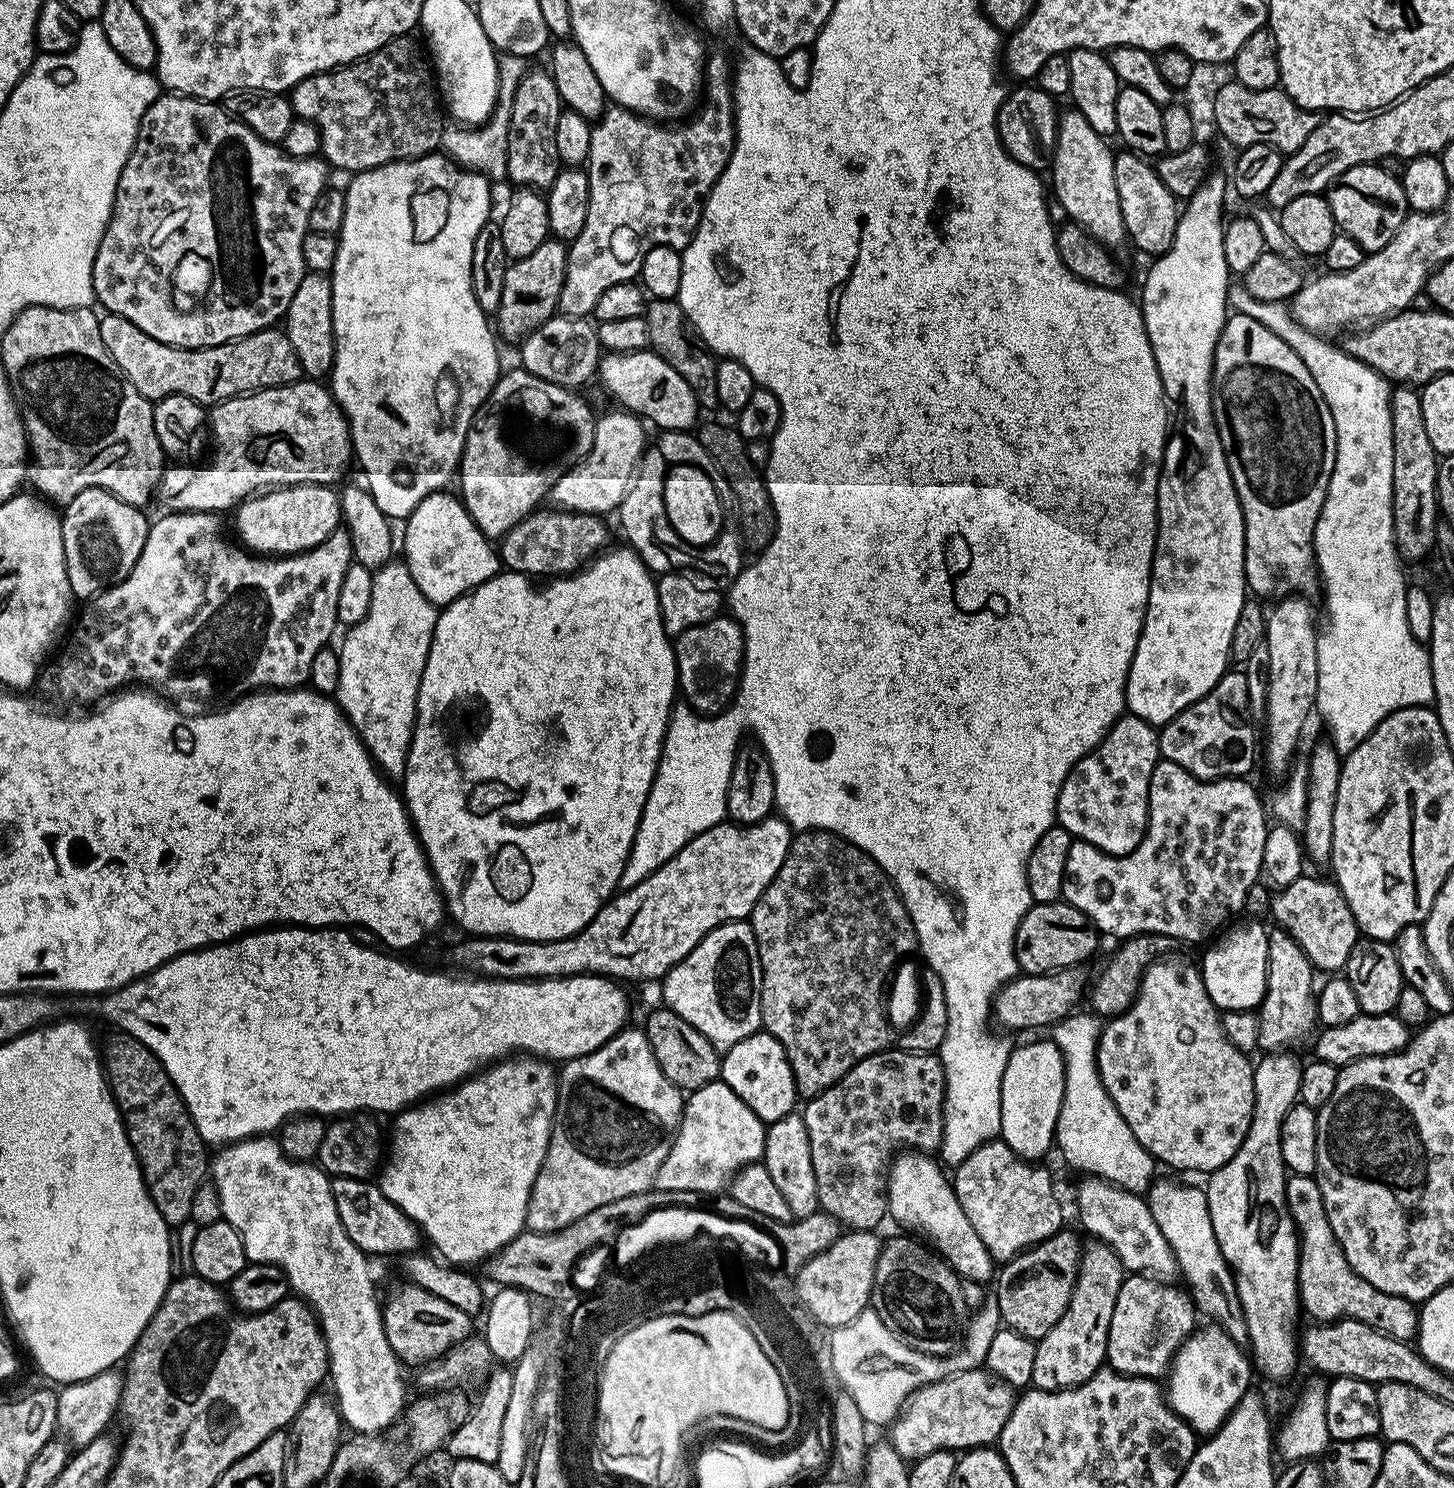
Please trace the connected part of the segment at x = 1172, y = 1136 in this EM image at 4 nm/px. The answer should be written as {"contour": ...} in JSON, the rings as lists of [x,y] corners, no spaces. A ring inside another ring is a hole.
{"contour":[[[1157,959],[1146,969],[1140,979],[1140,991],[1136,993],[1136,1001],[1130,1005],[1120,1016],[1113,1016],[1101,1027],[1100,1041],[1096,1051],[1096,1065],[1098,1074],[1102,1078],[1102,1086],[1106,1086],[1106,1094],[1118,1106],[1118,1114],[1126,1118],[1126,1126],[1138,1138],[1138,1142],[1161,1165],[1169,1164],[1172,1168],[1193,1168],[1196,1172],[1210,1174],[1216,1168],[1221,1168],[1234,1154],[1238,1154],[1238,1146],[1242,1146],[1242,1138],[1246,1138],[1246,1130],[1250,1130],[1250,1118],[1254,1114],[1254,1064],[1245,1053],[1228,1040],[1228,1033],[1224,1031],[1221,1013],[1216,1003],[1206,994],[1204,978],[1199,967],[1187,964],[1184,960]]]}

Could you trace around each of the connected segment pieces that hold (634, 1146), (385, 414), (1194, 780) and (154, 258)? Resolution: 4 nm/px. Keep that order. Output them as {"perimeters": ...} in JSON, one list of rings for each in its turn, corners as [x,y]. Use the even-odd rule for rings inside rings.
{"perimeters":[[[[625,1027],[624,1031],[607,1040],[598,1050],[569,1060],[559,1069],[556,1086],[556,1113],[552,1119],[550,1142],[546,1150],[546,1158],[534,1178],[534,1186],[530,1190],[528,1209],[526,1210],[526,1224],[533,1232],[557,1232],[570,1226],[570,1222],[582,1218],[582,1214],[590,1214],[590,1210],[598,1210],[598,1206],[606,1206],[606,1202],[614,1202],[614,1198],[626,1198],[626,1194],[647,1192],[656,1183],[658,1170],[662,1166],[662,1162],[666,1162],[666,1154],[670,1154],[670,1146],[680,1129],[685,1097],[682,1095],[681,1089],[672,1085],[666,1078],[666,1074],[662,1074],[662,1070],[654,1058],[654,1050],[650,1050],[648,1037],[639,1027],[632,1027]]],[[[433,154],[420,156],[416,160],[395,160],[365,172],[355,173],[348,191],[344,194],[346,218],[342,218],[342,226],[338,233],[338,258],[330,273],[336,335],[336,363],[333,364],[330,373],[330,391],[332,397],[340,403],[344,417],[348,419],[352,450],[358,464],[360,460],[360,468],[368,479],[366,487],[372,493],[374,502],[378,502],[378,510],[382,510],[382,514],[392,522],[403,521],[416,509],[418,502],[422,502],[422,498],[445,491],[451,480],[453,483],[460,467],[470,426],[482,402],[492,393],[492,387],[502,375],[500,356],[496,353],[498,340],[494,335],[493,325],[482,306],[478,306],[478,298],[474,298],[472,289],[474,242],[478,238],[478,230],[482,230],[482,226],[489,223],[491,216],[488,215],[492,212],[492,189],[494,188],[488,177],[477,171],[465,170],[444,154]]],[[[1163,758],[1157,760],[1154,766],[1154,774],[1150,778],[1148,829],[1144,831],[1142,842],[1130,854],[1112,856],[1109,852],[1104,852],[1101,848],[1096,848],[1093,844],[1088,844],[1084,840],[1073,839],[1070,854],[1066,854],[1066,874],[1062,878],[1062,890],[1060,891],[1062,899],[1070,906],[1074,906],[1074,910],[1082,910],[1082,914],[1086,914],[1088,921],[1096,927],[1096,931],[1105,937],[1120,936],[1119,938],[1127,938],[1151,934],[1153,936],[1166,936],[1173,941],[1189,940],[1192,944],[1206,939],[1207,936],[1214,935],[1213,937],[1215,937],[1233,919],[1231,916],[1236,911],[1239,913],[1243,909],[1246,890],[1250,890],[1250,886],[1257,883],[1262,876],[1262,846],[1266,846],[1266,834],[1270,827],[1270,820],[1266,815],[1265,801],[1264,804],[1260,801],[1255,786],[1247,784],[1248,782],[1244,778],[1200,780],[1194,774],[1182,770],[1182,766],[1178,766],[1174,762]]],[[[162,94],[148,107],[146,114],[142,114],[132,153],[130,158],[126,158],[126,166],[122,166],[122,174],[118,178],[112,216],[102,234],[92,267],[95,303],[100,303],[105,313],[126,318],[126,322],[134,322],[142,334],[150,334],[150,338],[158,338],[158,342],[179,348],[222,346],[231,340],[241,340],[244,336],[273,327],[283,321],[290,298],[294,298],[294,290],[298,290],[298,282],[302,282],[304,277],[306,269],[302,262],[302,238],[308,233],[308,219],[314,201],[318,194],[324,192],[328,183],[328,169],[329,165],[323,159],[316,156],[294,158],[280,144],[271,144],[258,138],[250,126],[231,116],[219,103],[197,100],[194,96]]]]}

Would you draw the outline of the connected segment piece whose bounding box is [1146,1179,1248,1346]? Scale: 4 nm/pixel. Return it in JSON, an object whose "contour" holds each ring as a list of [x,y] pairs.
{"contour":[[[1157,1179],[1149,1188],[1146,1199],[1148,1209],[1158,1224],[1162,1236],[1175,1254],[1177,1267],[1181,1275],[1194,1290],[1193,1303],[1201,1315],[1212,1316],[1219,1327],[1222,1327],[1231,1340],[1241,1346],[1248,1344],[1245,1315],[1242,1314],[1241,1302],[1238,1301],[1237,1286],[1222,1256],[1214,1236],[1213,1223],[1210,1222],[1207,1193],[1200,1187],[1178,1184],[1170,1180]]]}

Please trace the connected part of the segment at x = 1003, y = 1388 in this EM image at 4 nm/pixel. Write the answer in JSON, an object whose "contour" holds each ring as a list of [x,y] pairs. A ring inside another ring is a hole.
{"contour":[[[987,1370],[954,1372],[945,1380],[927,1384],[908,1397],[901,1413],[890,1425],[890,1443],[906,1462],[941,1450],[971,1450],[992,1446],[1006,1426],[1006,1418],[1016,1405],[1012,1385]]]}

